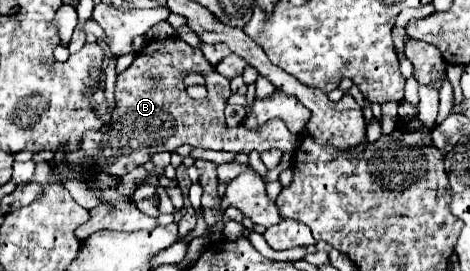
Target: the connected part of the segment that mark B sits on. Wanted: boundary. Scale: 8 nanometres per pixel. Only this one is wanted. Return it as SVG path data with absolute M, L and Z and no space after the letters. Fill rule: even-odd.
M169 37L165 41L149 41L135 57L129 69L119 73L115 85L117 107L111 111L111 119L99 133L87 133L81 149L77 153L65 155L61 165L53 165L59 173L53 179L75 179L75 175L87 177L91 167L95 171L105 171L115 177L123 177L131 169L147 163L153 153L175 151L181 145L249 153L249 151L269 151L279 149L283 153L293 153L299 145L299 135L293 135L281 119L267 121L257 131L247 131L247 127L227 127L225 125L225 101L231 95L229 79L217 73L217 69L201 55L199 47L191 47L179 37ZM189 73L201 73L209 95L201 101L191 99L185 91L183 79ZM151 77L161 77L159 83L151 83Z

